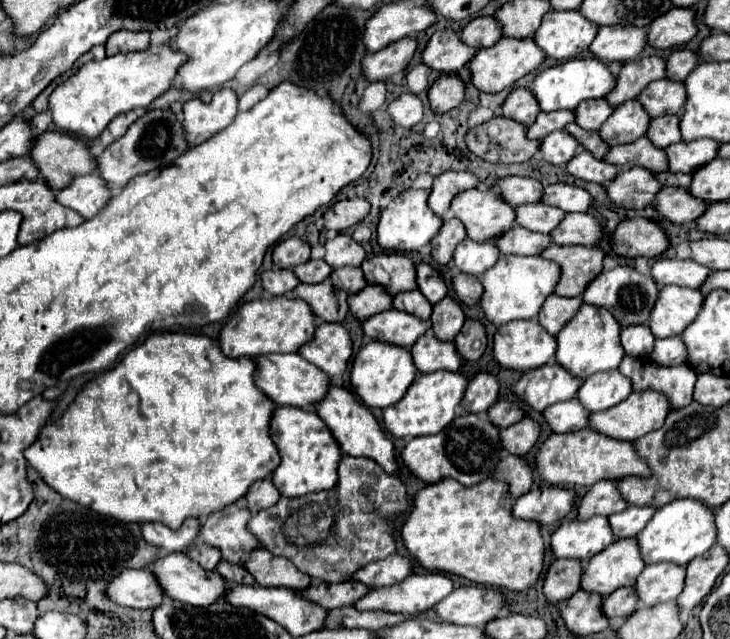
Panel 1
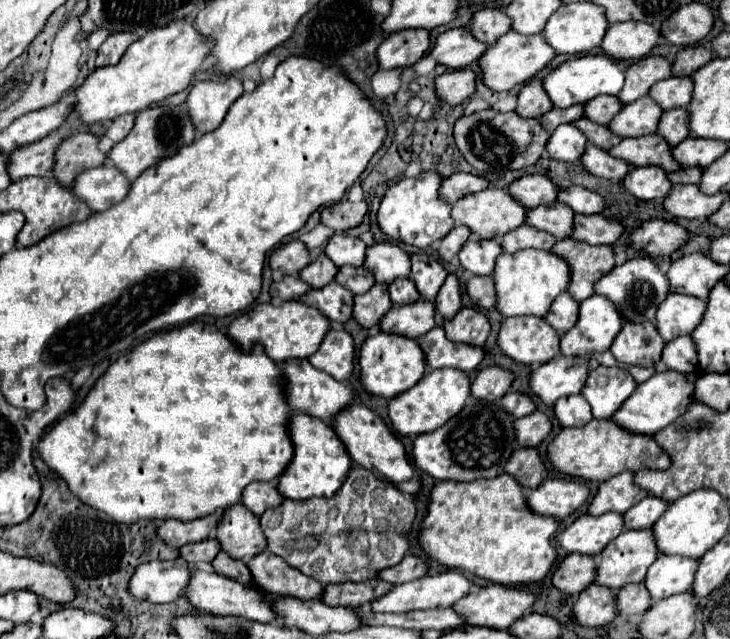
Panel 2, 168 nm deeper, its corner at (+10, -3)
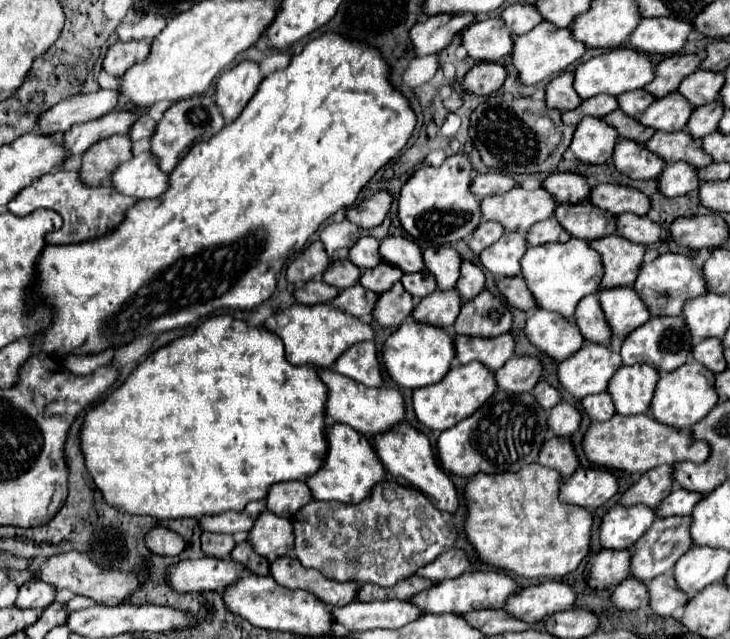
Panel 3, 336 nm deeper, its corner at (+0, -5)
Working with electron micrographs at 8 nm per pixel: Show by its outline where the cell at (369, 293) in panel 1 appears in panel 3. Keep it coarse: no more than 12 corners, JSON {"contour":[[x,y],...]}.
{"contour":[[396,283],[380,295],[372,315],[382,327],[410,317],[414,297]]}

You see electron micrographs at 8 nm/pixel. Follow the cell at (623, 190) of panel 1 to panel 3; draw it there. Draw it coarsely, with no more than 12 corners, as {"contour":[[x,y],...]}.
{"contour":[[684,161],[668,163],[660,175],[666,197],[700,187],[698,169]]}

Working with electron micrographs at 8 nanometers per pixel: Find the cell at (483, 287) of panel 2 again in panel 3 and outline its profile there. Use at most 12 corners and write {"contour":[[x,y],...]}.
{"contour":[[524,277],[498,281],[506,301],[522,311],[536,309]]}

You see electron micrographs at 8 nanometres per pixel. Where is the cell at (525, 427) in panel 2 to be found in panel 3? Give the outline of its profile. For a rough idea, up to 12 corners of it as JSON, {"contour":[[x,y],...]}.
{"contour":[[566,401],[550,411],[550,429],[570,437],[582,413]]}

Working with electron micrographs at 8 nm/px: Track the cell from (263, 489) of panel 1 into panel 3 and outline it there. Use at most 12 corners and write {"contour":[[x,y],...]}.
{"contour":[[304,481],[270,487],[268,511],[290,519],[312,491]]}

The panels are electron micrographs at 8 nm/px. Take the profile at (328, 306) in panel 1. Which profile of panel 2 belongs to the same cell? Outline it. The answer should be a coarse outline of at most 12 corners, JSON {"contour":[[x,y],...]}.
{"contour":[[336,281],[300,297],[330,323],[346,323],[354,295]]}

